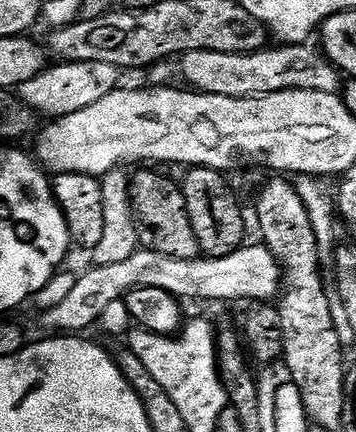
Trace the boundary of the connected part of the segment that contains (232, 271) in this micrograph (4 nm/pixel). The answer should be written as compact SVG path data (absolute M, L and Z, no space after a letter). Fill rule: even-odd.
M243 244L241 249L226 257L207 257L199 255L190 261L176 259L168 255L160 255L151 249L139 248L124 263L108 263L94 265L75 280L68 295L56 307L45 310L41 314L42 321L50 331L61 331L66 335L78 335L90 324L101 322L104 307L108 303L123 300L133 289L160 287L160 291L168 291L173 297L190 301L256 301L273 302L279 296L284 285L284 274L273 251L265 244Z

